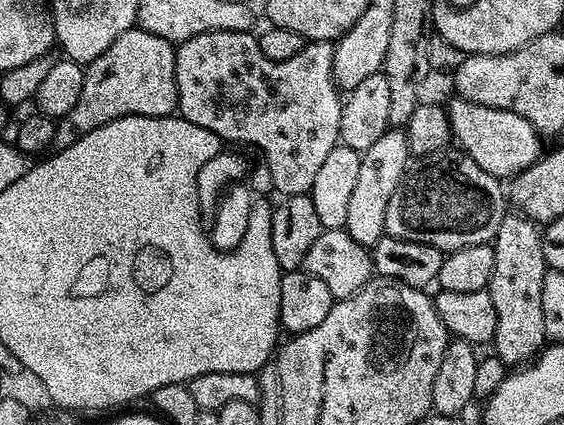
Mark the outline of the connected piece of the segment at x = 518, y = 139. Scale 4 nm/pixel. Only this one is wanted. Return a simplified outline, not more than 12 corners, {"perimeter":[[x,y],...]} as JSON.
{"perimeter":[[457,96],[453,141],[493,178],[542,157],[524,116]]}

